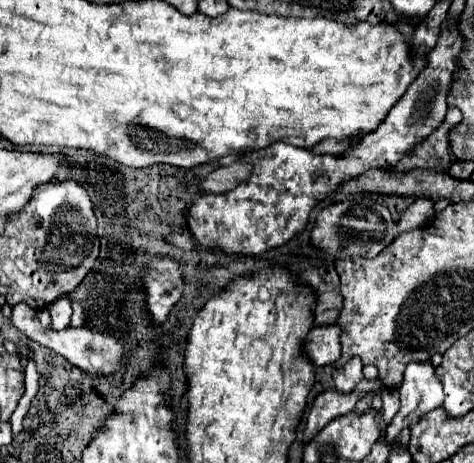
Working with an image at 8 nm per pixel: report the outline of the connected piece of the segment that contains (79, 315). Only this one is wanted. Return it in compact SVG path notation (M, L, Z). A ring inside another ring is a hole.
M73 301L72 309L73 309L73 314L71 317L72 321L70 322L69 326L72 328L84 326L87 316L83 308L81 307L80 303L78 301Z

